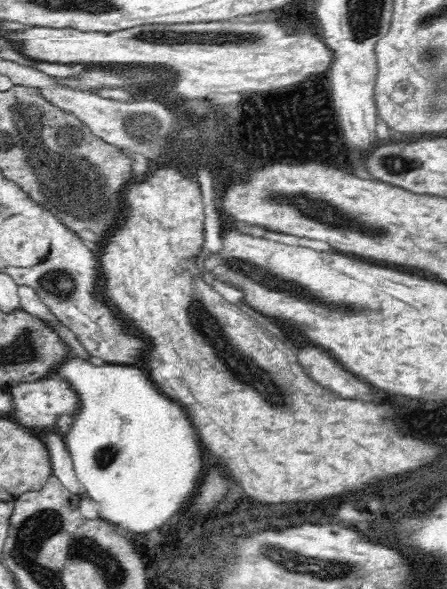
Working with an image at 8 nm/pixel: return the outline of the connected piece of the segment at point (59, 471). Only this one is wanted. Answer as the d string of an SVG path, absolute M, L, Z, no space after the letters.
M44 430L40 434L40 438L48 446L52 470L54 470L54 476L60 480L60 484L66 490L70 490L72 494L86 496L86 490L82 488L82 484L80 484L80 480L78 480L78 476L74 472L74 462L72 462L70 454L68 454L68 448L64 444L64 438L56 430Z

